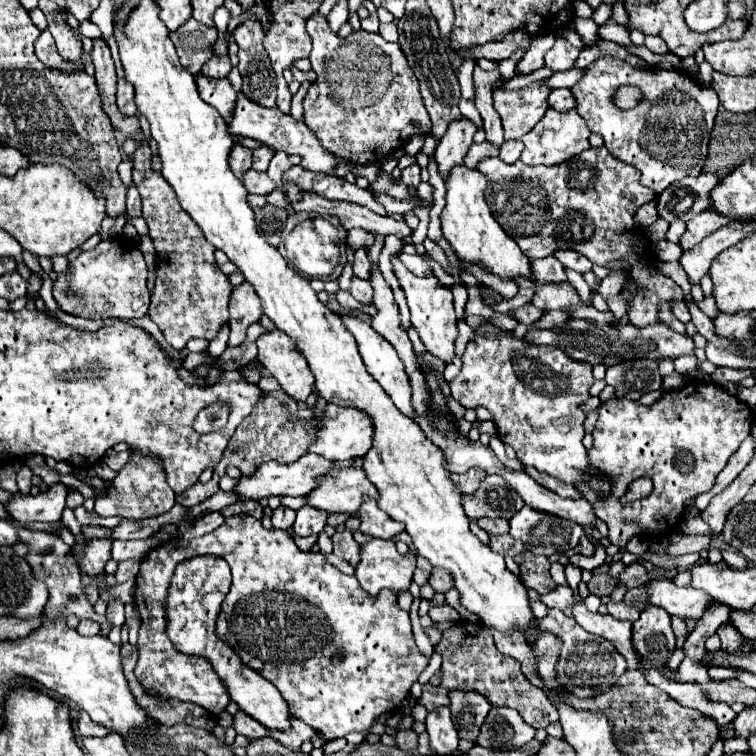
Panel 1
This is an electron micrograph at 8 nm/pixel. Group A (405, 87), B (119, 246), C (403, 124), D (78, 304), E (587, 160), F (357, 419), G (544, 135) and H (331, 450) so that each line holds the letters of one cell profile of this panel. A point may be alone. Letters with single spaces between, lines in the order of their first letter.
A C
B D
E
F H
G

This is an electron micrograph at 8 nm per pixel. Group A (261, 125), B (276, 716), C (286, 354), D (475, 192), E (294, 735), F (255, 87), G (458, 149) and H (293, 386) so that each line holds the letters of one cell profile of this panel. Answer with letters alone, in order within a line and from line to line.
A
B
C H
D
E
F
G

